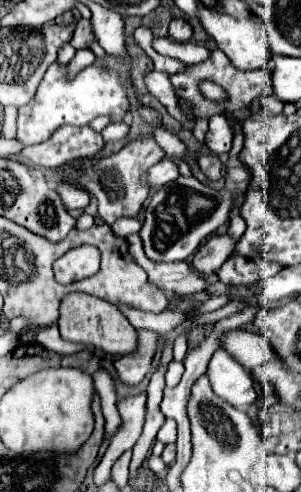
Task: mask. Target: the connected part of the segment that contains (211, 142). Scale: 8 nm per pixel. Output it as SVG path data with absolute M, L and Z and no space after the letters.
M215 114L209 118L209 130L205 136L205 144L213 154L223 154L231 150L233 142L233 130L229 126L229 120L221 114Z

